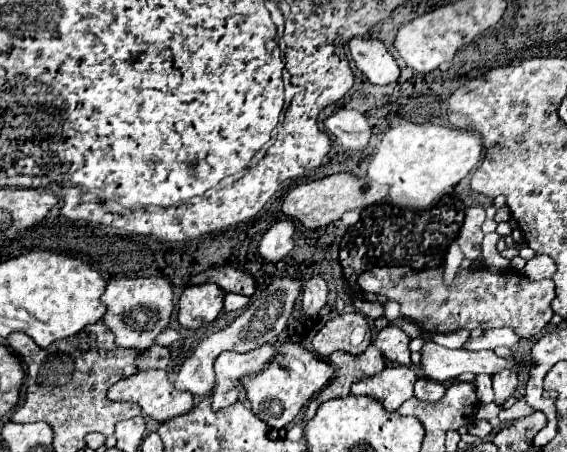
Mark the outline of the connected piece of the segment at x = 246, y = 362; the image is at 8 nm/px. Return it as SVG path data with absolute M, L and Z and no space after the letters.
M274 344L262 346L260 350L248 352L248 354L236 354L236 352L224 352L214 362L216 372L216 386L210 394L212 410L222 410L238 400L240 394L240 378L258 374L264 370L264 366L274 358L276 348Z

